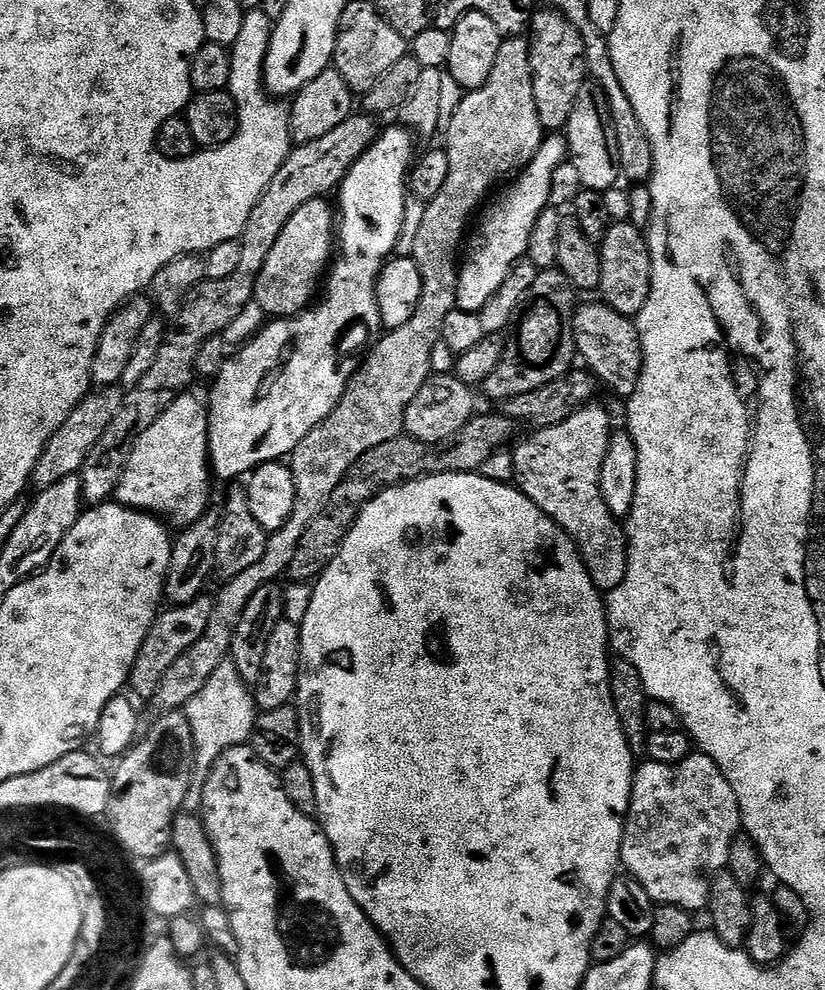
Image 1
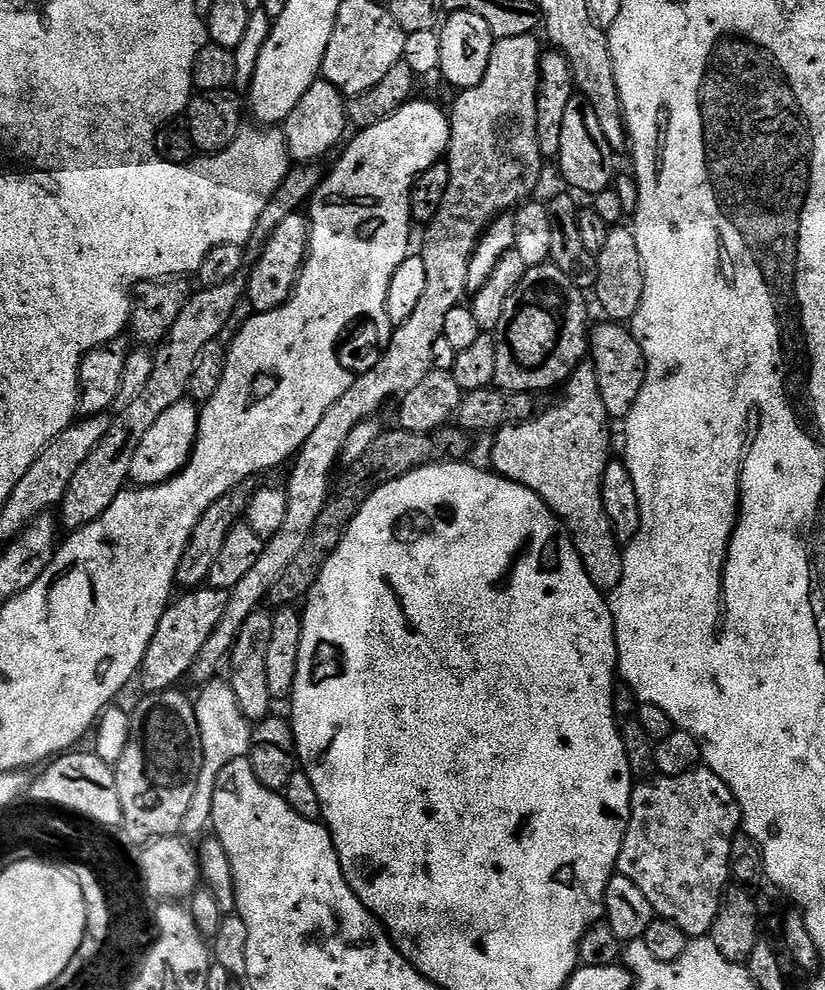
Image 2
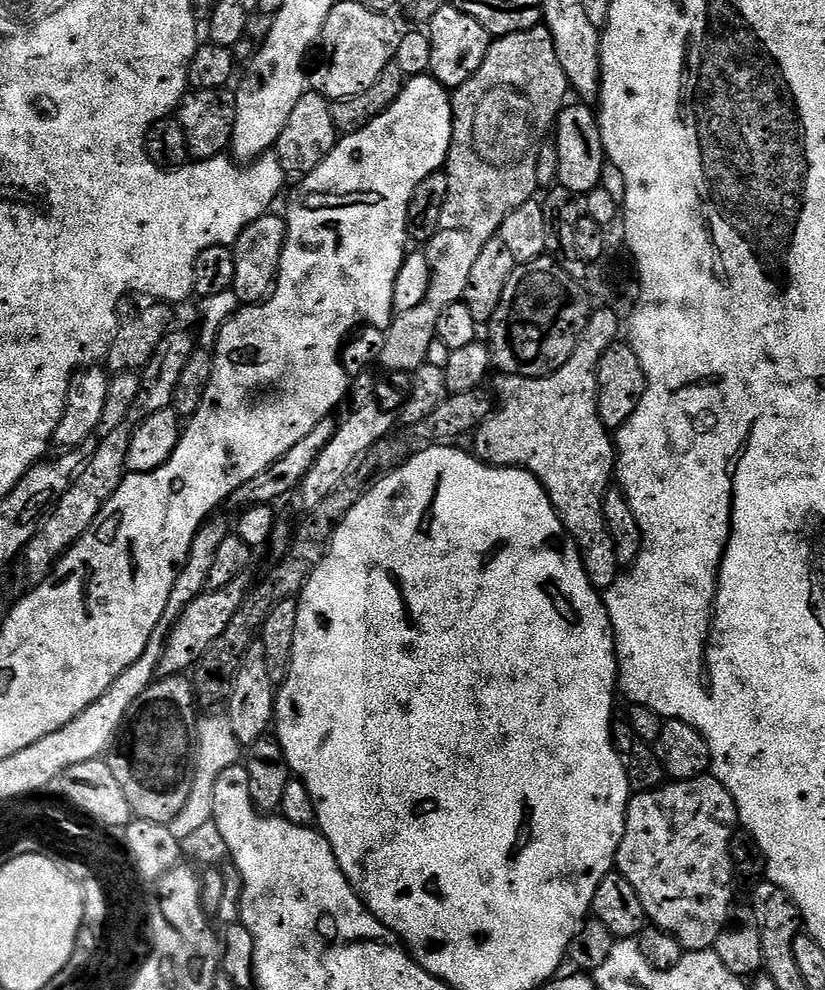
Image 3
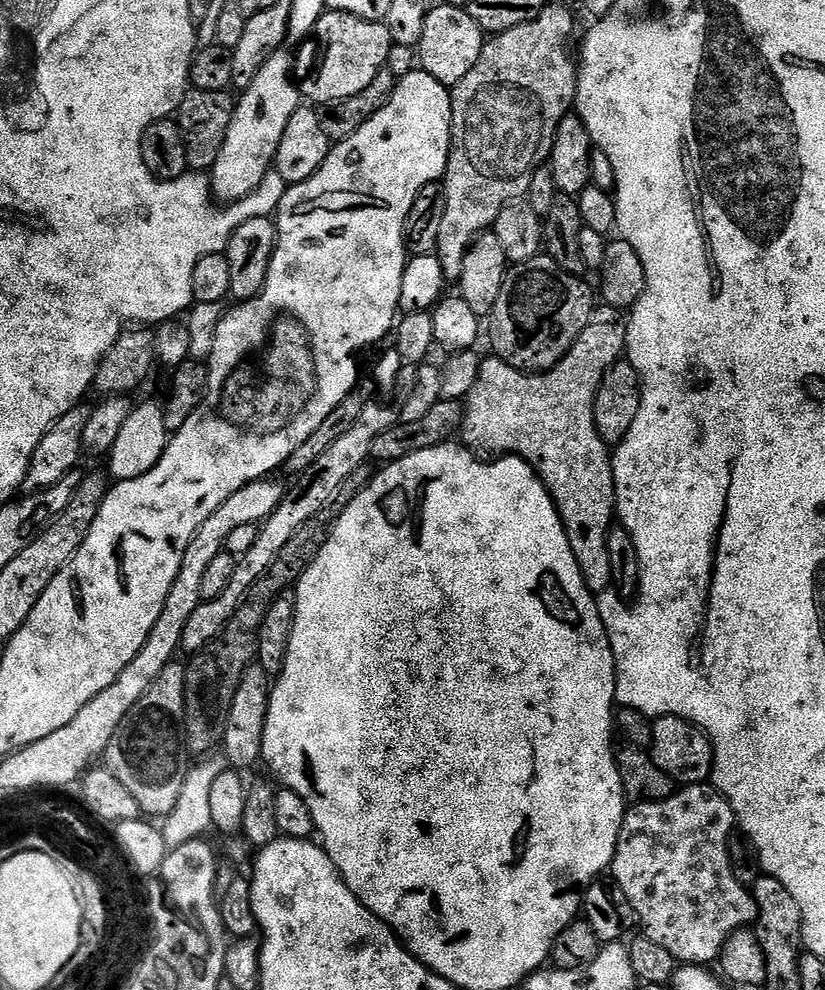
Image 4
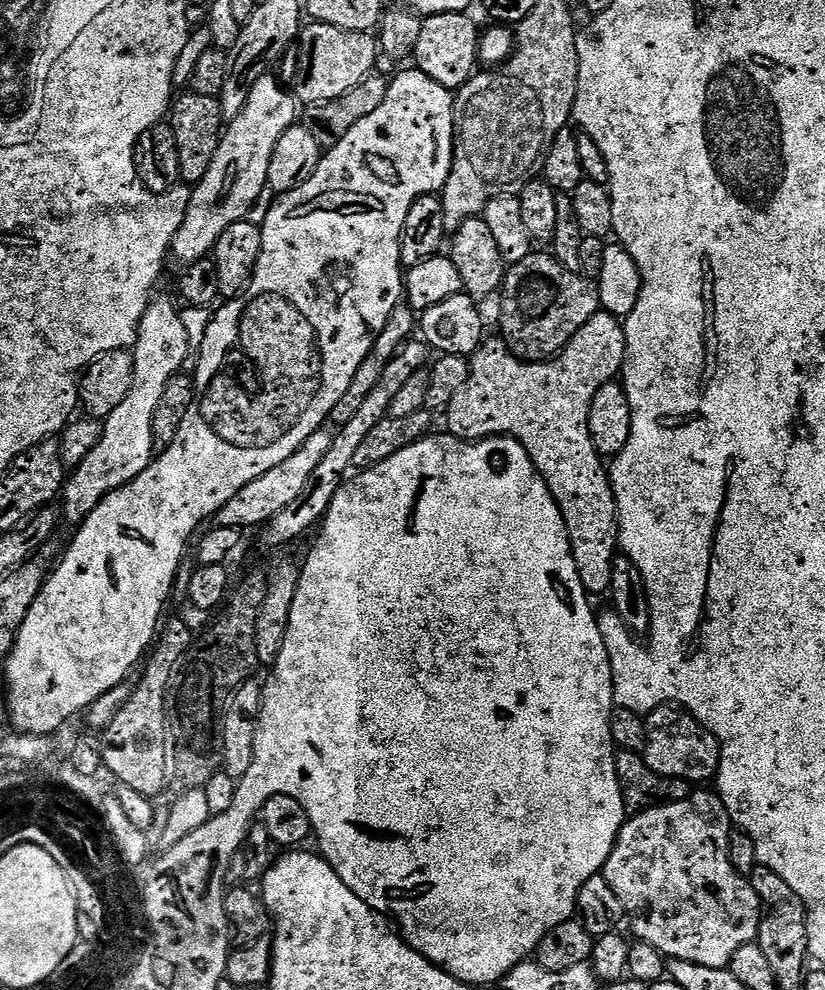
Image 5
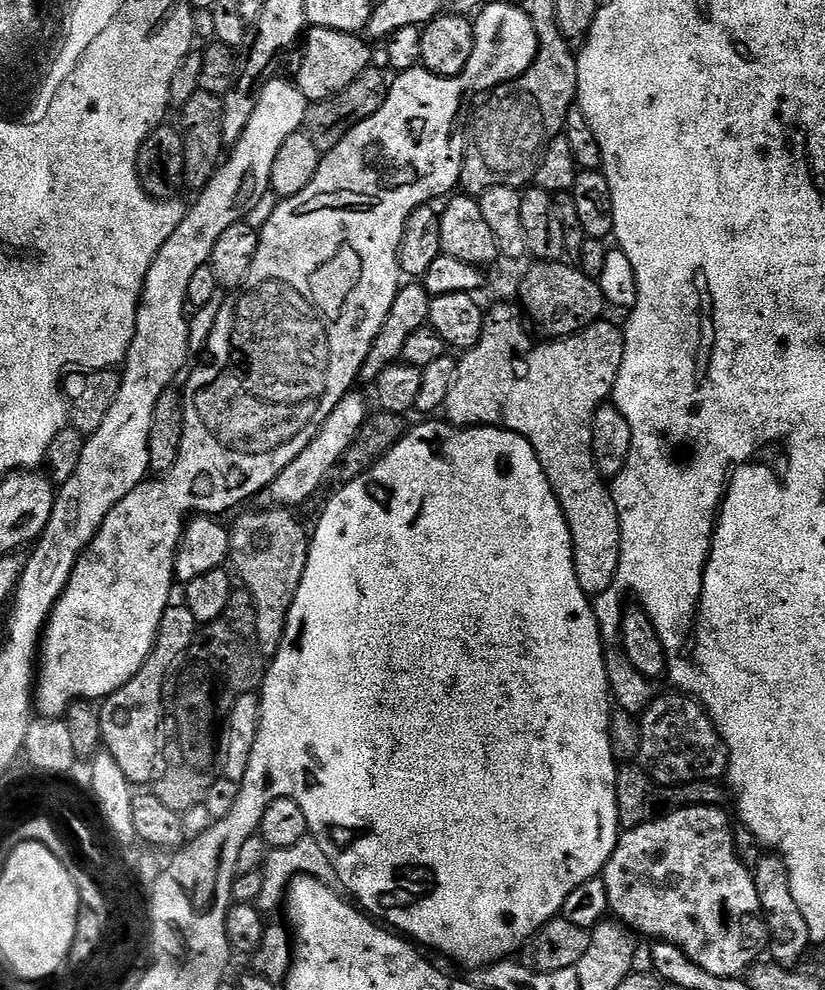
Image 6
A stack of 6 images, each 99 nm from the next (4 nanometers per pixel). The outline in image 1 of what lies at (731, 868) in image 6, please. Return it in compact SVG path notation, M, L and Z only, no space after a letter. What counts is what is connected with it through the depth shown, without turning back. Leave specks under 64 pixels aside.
M693 754L674 766L662 766L662 762L654 762L649 759L645 759L643 763L644 765L641 768L639 765L635 769L632 778L632 797L628 807L628 816L624 820L622 850L620 851L620 863L623 871L631 876L633 880L637 880L640 883L642 890L646 890L646 894L650 894L650 898L656 905L669 904L670 906L678 906L682 910L693 914L699 914L700 911L703 913L708 907L713 877L717 872L727 869L728 859L730 858L730 846L742 828L738 798L734 798L734 790L730 790L730 782L726 782L722 770L718 770L718 766L709 756Z

